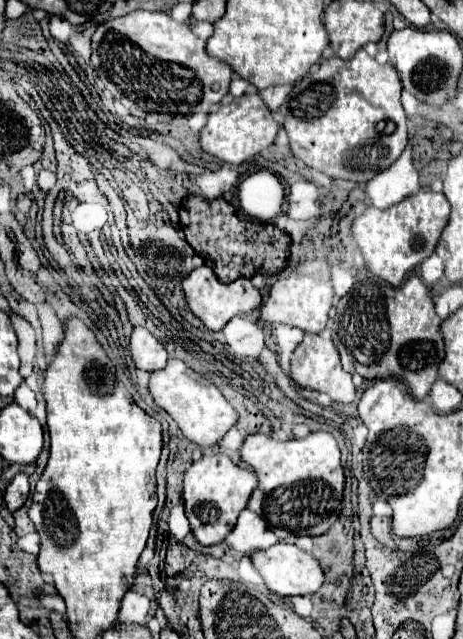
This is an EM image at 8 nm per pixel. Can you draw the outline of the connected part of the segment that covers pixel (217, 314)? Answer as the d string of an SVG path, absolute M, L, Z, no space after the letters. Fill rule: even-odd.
M206 265L194 269L184 281L182 281L182 289L186 293L186 303L192 309L192 313L212 331L220 331L234 315L240 313L248 313L252 309L256 309L262 301L260 291L250 283L250 279L240 277L232 283L222 283L218 281L218 277L214 275L214 271Z

